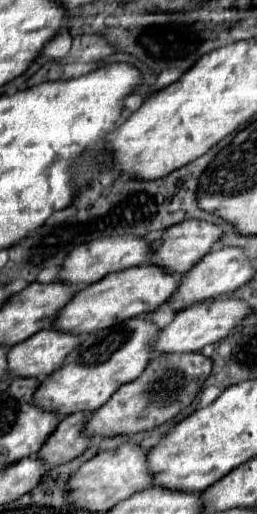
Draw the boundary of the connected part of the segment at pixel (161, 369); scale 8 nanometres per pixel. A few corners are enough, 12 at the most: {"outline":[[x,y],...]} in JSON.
{"outline":[[200,352],[162,354],[92,414],[88,434],[156,428],[212,374]]}

